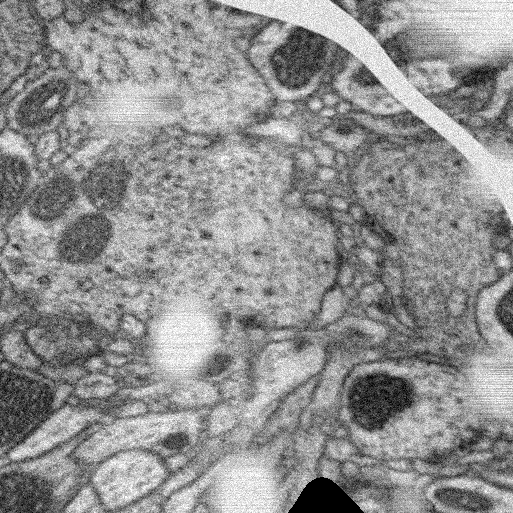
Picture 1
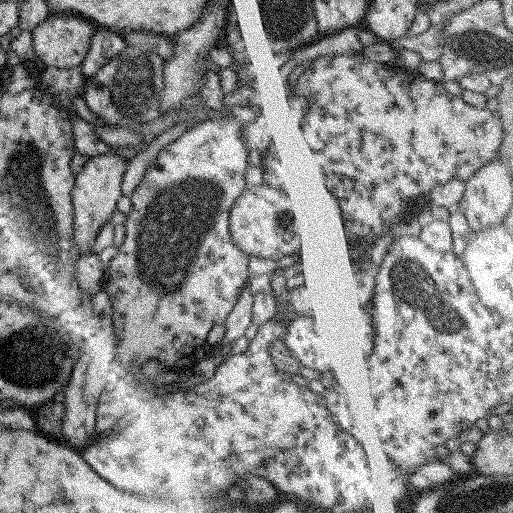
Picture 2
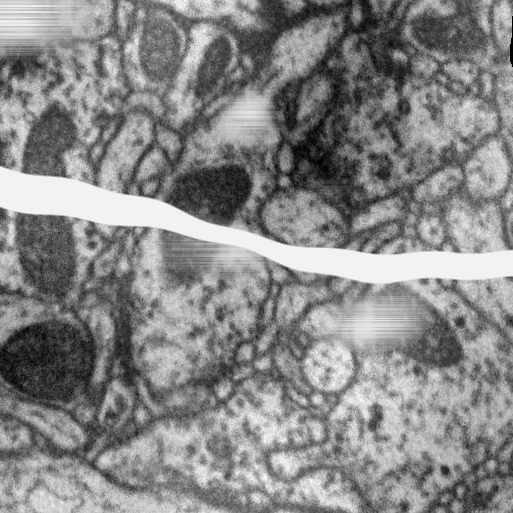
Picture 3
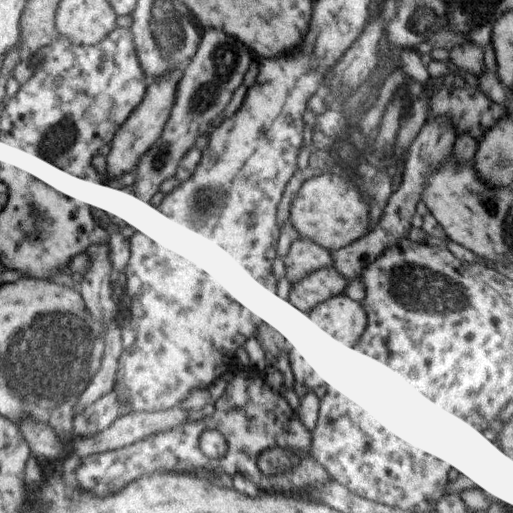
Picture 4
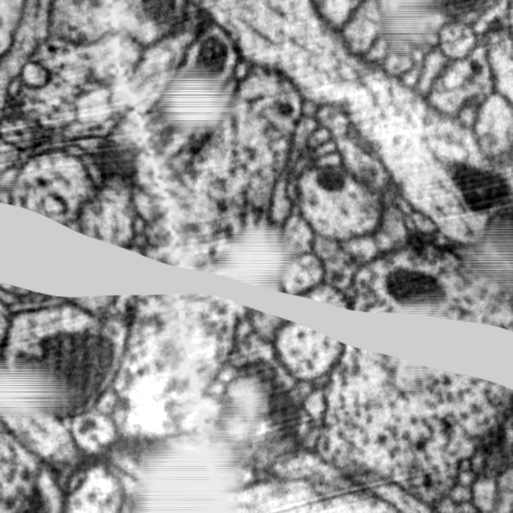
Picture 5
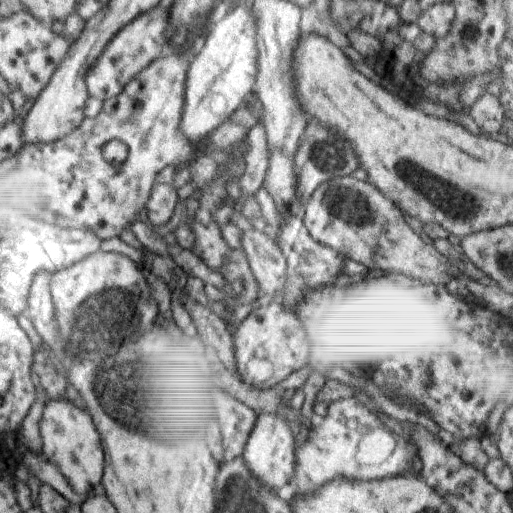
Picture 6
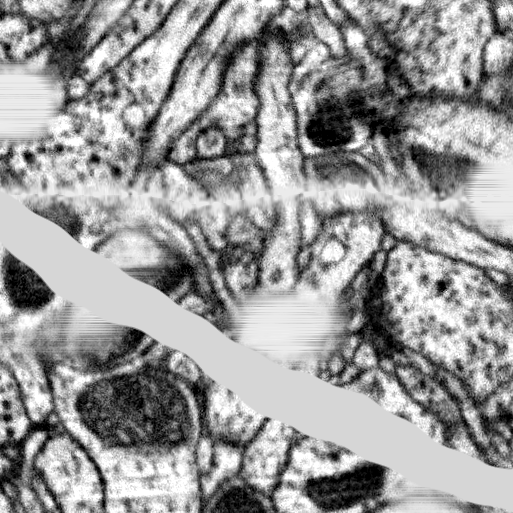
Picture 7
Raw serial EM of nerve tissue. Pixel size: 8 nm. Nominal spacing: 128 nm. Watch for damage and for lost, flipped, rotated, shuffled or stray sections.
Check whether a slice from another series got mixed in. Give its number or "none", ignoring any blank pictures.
1

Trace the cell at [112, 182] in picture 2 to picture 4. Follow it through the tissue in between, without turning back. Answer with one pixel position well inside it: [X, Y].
[136, 135]

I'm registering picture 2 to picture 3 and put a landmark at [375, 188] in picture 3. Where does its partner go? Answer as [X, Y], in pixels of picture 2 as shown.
[384, 183]

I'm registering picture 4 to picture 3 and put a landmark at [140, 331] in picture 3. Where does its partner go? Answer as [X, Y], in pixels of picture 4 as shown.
[136, 331]

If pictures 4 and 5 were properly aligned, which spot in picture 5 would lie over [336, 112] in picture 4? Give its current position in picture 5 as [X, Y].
[326, 107]

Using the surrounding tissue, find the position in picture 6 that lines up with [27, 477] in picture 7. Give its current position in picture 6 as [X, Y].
[30, 452]

